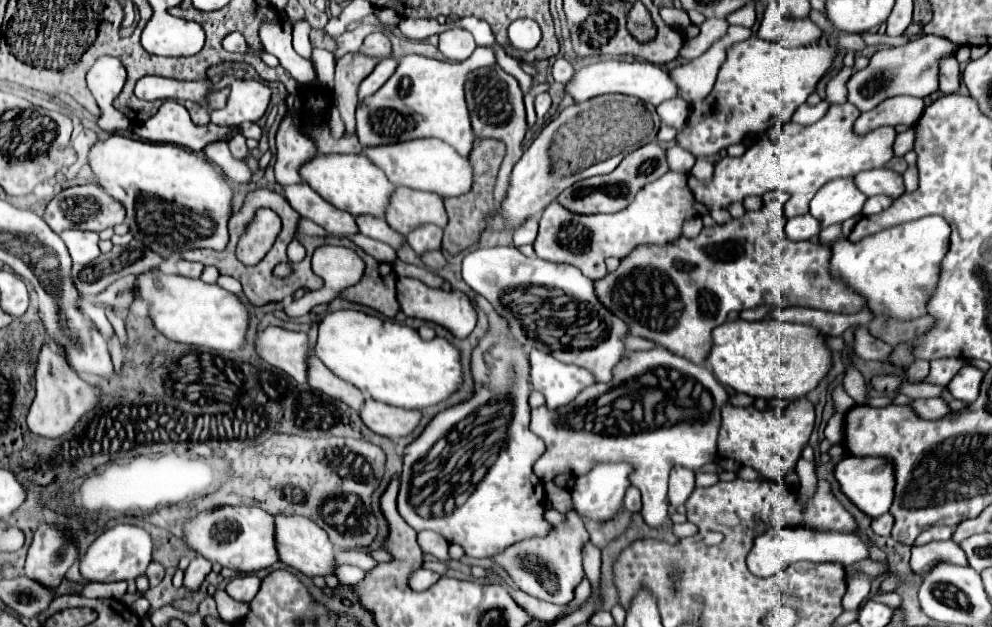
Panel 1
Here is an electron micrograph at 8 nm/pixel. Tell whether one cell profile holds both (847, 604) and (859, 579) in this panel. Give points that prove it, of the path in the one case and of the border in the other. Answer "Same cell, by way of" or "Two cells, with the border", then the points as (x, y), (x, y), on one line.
Same cell, by way of (857, 592)

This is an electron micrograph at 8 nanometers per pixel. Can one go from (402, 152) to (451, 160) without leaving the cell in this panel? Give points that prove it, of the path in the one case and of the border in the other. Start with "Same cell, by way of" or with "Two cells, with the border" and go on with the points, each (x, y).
Same cell, by way of (426, 156)

